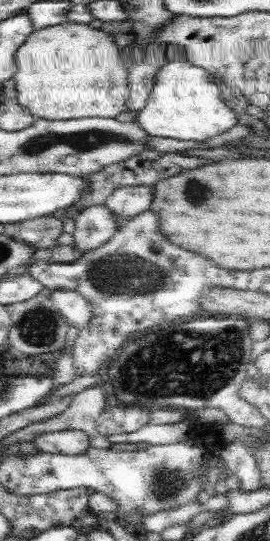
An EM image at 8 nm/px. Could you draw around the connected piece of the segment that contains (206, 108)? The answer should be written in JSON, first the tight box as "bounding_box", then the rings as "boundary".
{"bounding_box":[133,61,237,141],"boundary":[[[170,61],[154,72],[153,82],[145,106],[133,119],[146,135],[204,141],[230,129],[237,122],[234,111],[223,102],[220,86],[200,67],[184,61]]]}

